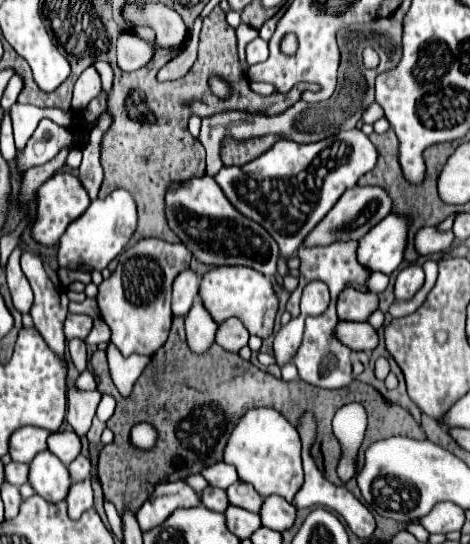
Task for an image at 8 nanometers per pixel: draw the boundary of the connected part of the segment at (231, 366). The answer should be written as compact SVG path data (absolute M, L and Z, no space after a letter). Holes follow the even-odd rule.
M174 318L168 342L156 352L156 356L152 356L150 366L138 378L128 398L124 398L114 386L104 350L96 350L90 358L90 364L102 364L102 370L96 374L98 390L116 398L116 412L106 422L106 426L114 432L116 440L102 448L98 472L104 498L116 506L120 516L126 512L126 508L134 514L138 512L138 508L150 498L150 492L158 486L158 474L160 482L176 482L186 480L188 474L200 474L202 468L206 468L208 464L222 462L226 440L230 438L234 424L238 424L238 420L250 408L272 406L278 412L282 412L282 416L286 416L286 420L290 420L290 424L294 426L300 424L300 416L304 412L312 412L316 418L316 442L314 446L310 446L310 456L318 462L326 480L348 490L352 488L352 484L356 484L356 478L350 478L348 482L342 482L338 478L336 468L342 456L342 446L332 432L332 416L344 404L360 402L370 416L364 442L358 450L358 460L362 460L364 450L378 438L408 436L416 440L426 440L424 428L414 420L414 416L406 408L388 402L376 388L360 380L352 380L350 386L338 390L314 388L314 384L306 384L304 380L286 382L282 378L274 378L272 374L256 368L252 362L242 360L238 354L226 352L218 344L214 344L214 348L210 348L202 356L192 354L186 344L184 318ZM136 422L154 424L158 434L162 430L162 436L158 438L154 450L140 452L128 446L130 428Z

